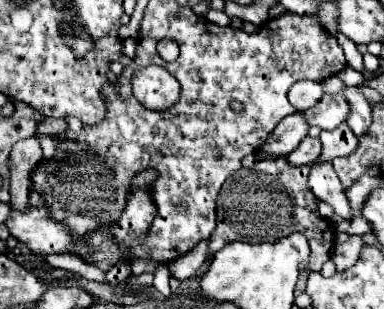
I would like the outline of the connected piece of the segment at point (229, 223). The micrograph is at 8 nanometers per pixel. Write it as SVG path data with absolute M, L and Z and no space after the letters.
M281 156L273 160L261 160L253 168L239 168L233 176L229 176L217 194L217 228L209 238L207 256L213 256L227 242L277 242L291 232L301 232L307 236L311 246L307 270L319 272L321 266L331 258L335 246L335 228L319 214L319 200L313 196L313 192L309 192L309 168L311 166L293 168Z

